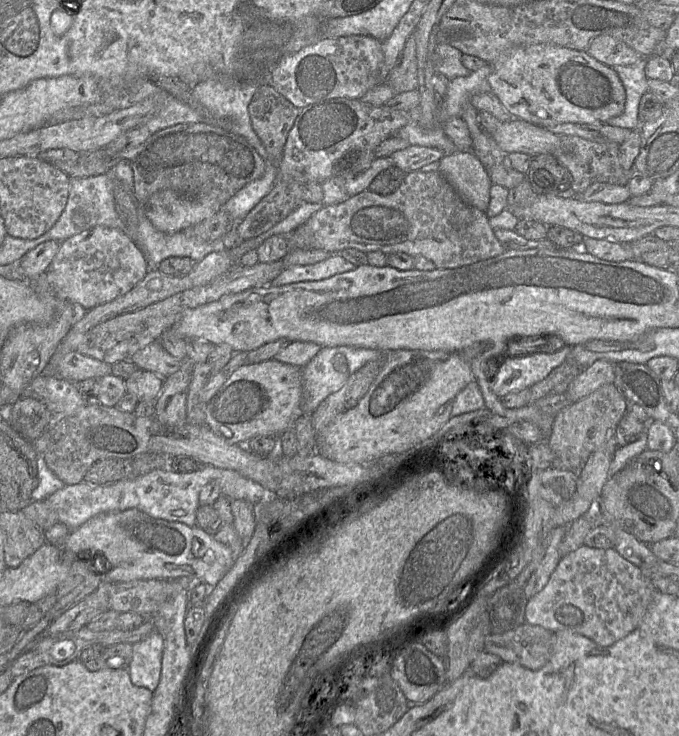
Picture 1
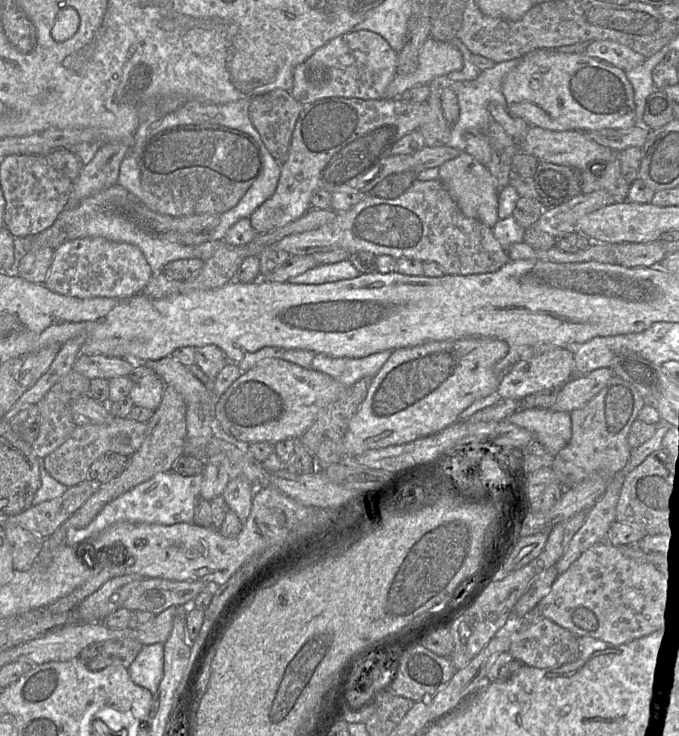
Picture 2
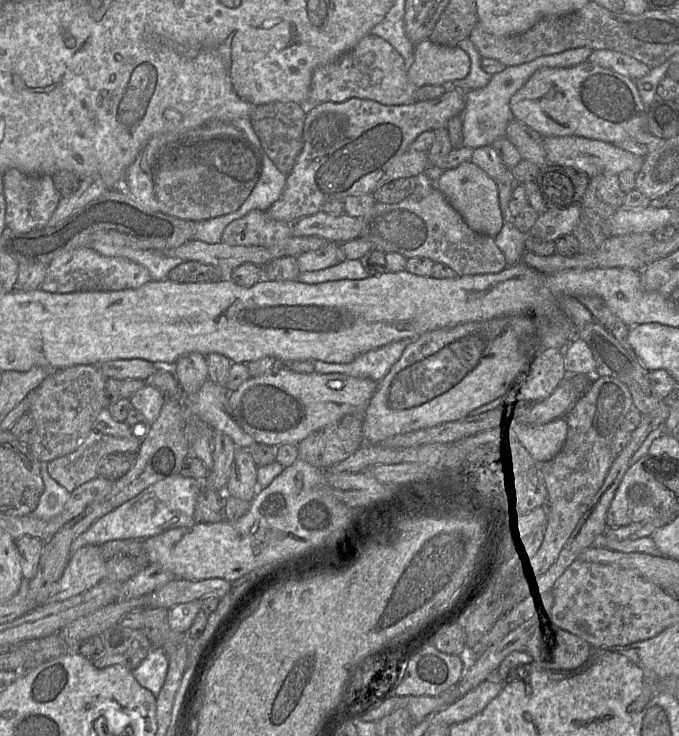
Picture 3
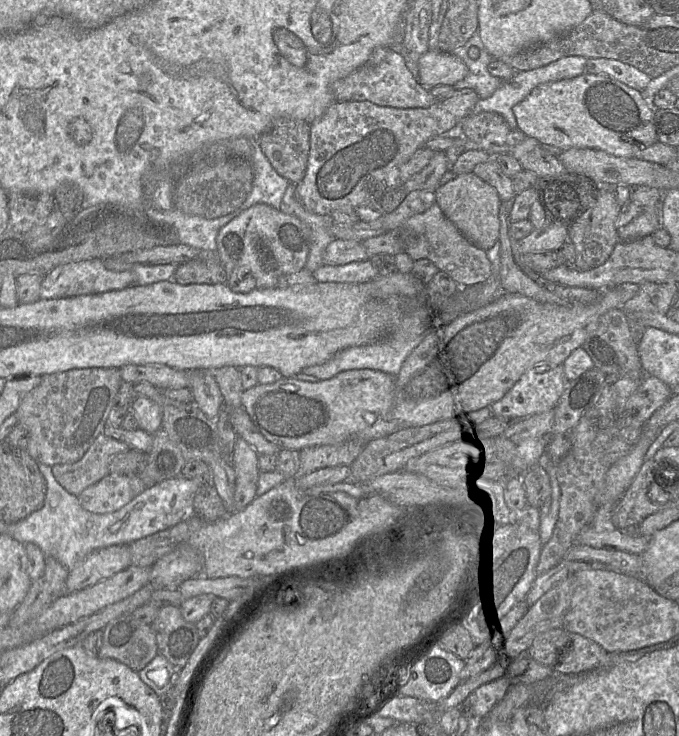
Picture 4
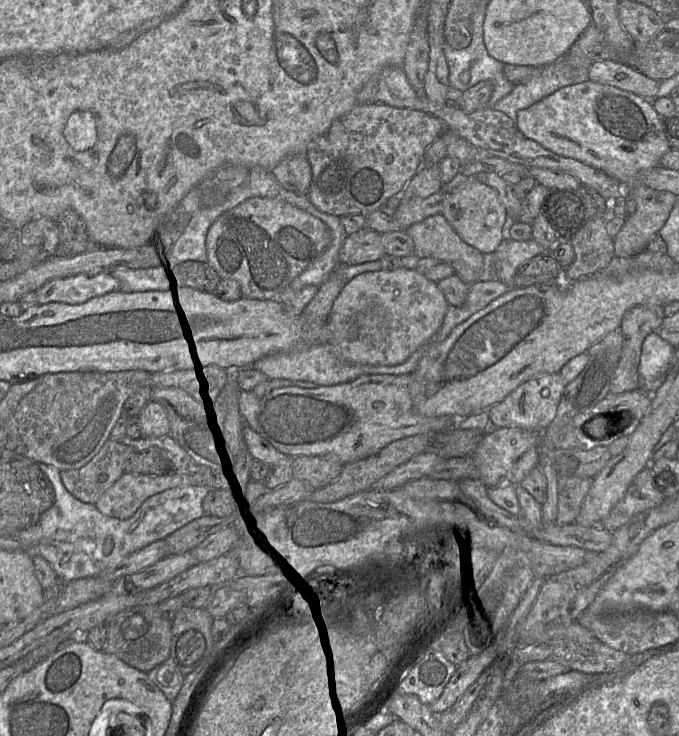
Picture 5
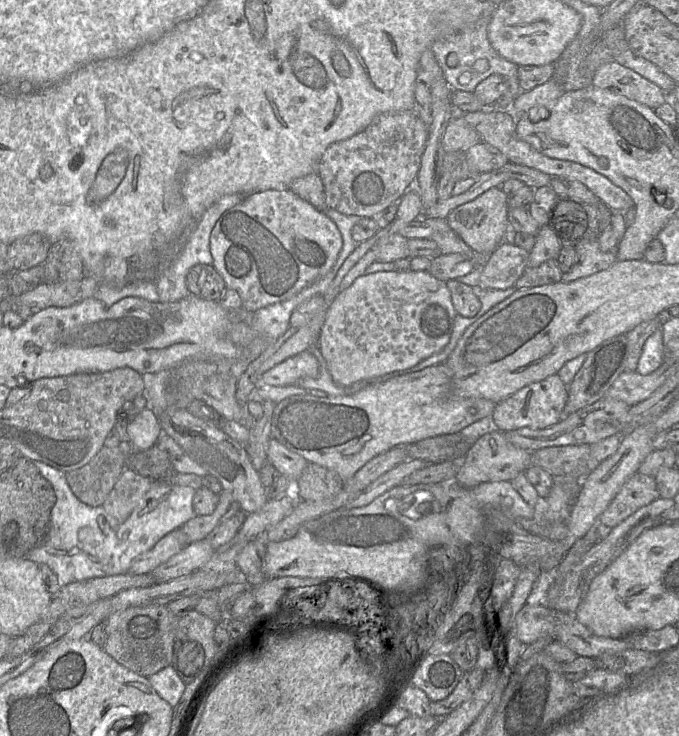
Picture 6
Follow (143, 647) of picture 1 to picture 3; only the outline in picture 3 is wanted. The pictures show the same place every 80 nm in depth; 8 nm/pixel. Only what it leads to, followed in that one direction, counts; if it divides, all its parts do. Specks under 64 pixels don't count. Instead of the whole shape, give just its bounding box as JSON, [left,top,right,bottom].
[132,647,168,697]

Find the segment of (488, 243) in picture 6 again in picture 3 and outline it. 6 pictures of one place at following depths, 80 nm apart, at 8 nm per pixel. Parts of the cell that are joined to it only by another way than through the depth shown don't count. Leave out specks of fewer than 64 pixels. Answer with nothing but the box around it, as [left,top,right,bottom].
[436,161,503,238]

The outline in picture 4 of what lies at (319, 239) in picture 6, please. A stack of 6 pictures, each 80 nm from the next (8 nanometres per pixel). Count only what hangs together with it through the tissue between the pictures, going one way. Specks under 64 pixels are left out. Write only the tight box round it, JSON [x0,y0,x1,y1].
[216,203,310,288]

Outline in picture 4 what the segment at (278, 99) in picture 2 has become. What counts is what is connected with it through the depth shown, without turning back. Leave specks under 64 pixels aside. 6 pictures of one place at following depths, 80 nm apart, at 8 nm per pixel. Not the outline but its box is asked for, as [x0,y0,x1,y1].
[258,118,310,185]

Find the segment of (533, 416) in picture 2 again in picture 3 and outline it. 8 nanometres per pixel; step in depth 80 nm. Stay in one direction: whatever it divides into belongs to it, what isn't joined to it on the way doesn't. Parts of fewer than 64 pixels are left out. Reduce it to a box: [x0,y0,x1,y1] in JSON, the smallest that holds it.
[513,417,568,464]

